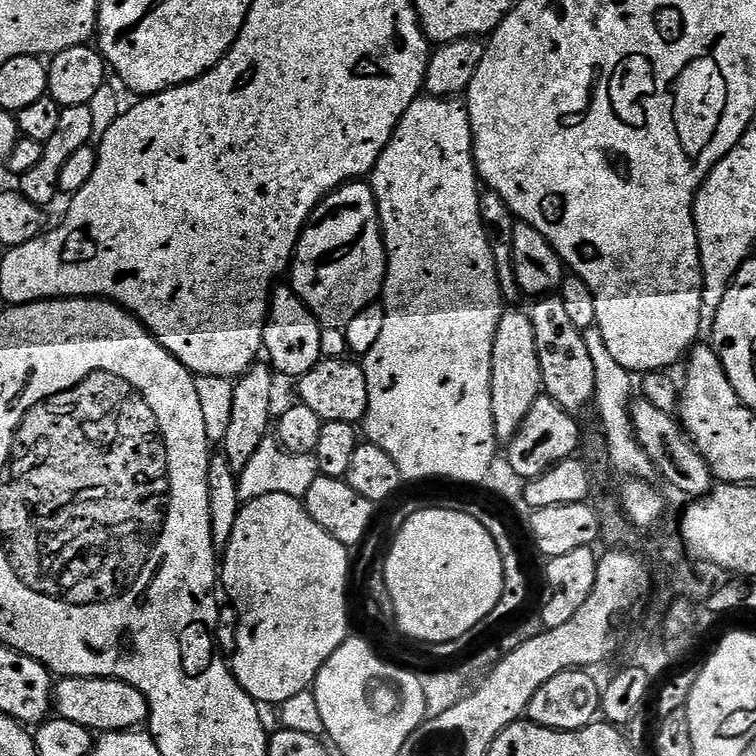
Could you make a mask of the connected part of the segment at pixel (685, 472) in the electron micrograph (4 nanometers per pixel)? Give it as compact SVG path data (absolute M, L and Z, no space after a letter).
M640 398L632 406L632 425L639 438L640 445L646 450L648 457L652 459L659 475L664 475L668 484L673 484L680 492L692 496L688 498L703 498L714 487L714 475L708 463L702 458L702 454L688 438L679 419L673 413L658 410L658 406L652 406L646 399Z

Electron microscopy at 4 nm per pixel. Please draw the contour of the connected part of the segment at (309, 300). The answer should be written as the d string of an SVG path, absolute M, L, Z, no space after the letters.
M353 182L343 184L341 188L337 188L329 196L321 200L315 210L312 211L312 219L304 226L304 231L300 233L300 241L296 243L296 255L292 257L292 266L290 269L290 287L299 294L302 302L306 307L316 315L316 321L325 328L342 328L344 329L361 310L366 310L366 306L377 303L381 299L384 291L384 279L386 278L386 270L388 269L388 255L384 249L384 235L380 229L380 215L378 214L378 206L376 199L372 193L371 183L368 182Z

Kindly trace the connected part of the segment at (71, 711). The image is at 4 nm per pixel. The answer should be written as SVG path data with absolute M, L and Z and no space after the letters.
M101 676L63 677L54 688L54 708L59 719L78 722L78 726L86 726L94 734L130 732L150 720L148 699L138 689L121 680L103 680Z

